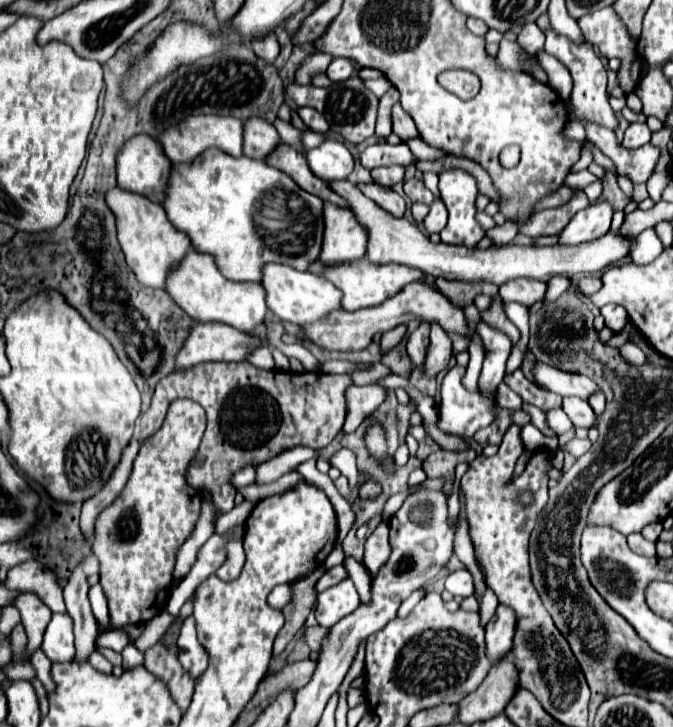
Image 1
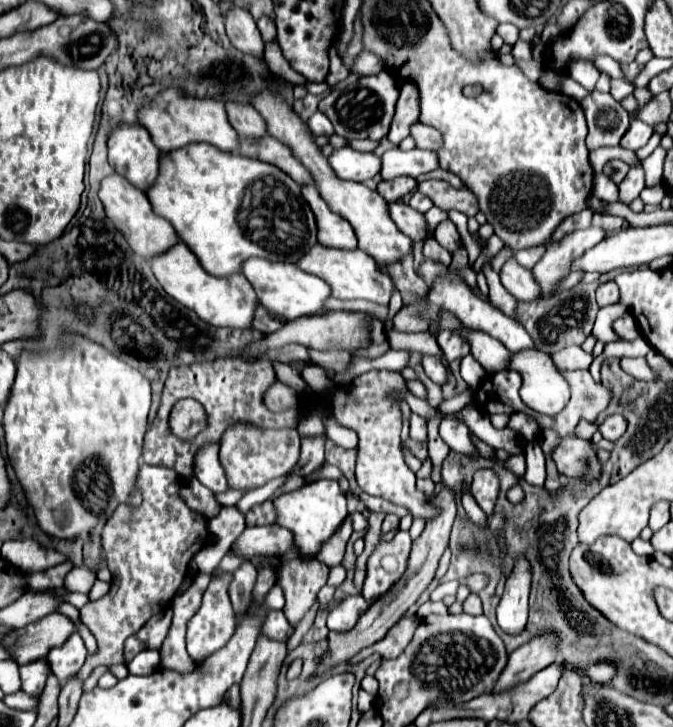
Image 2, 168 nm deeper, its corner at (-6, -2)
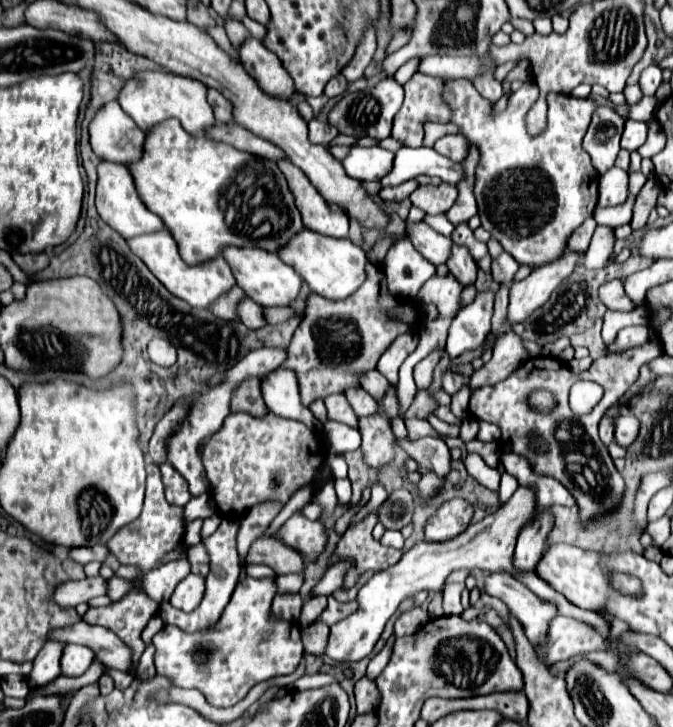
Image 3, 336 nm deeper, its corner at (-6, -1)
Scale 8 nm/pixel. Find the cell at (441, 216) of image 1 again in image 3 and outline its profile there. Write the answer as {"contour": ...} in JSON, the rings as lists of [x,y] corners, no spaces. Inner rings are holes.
{"contour":[[[454,245],[452,255],[450,255],[446,265],[450,269],[450,275],[454,275],[458,279],[458,283],[462,283],[462,287],[474,285],[474,281],[476,281],[476,263],[470,257],[468,249]]]}

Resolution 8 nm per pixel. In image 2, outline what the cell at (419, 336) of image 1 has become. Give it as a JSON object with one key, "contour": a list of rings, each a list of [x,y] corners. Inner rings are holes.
{"contour":[[[424,356],[422,358],[422,366],[426,376],[436,382],[436,384],[444,384],[446,382],[446,366],[442,360],[438,360],[438,356]]]}

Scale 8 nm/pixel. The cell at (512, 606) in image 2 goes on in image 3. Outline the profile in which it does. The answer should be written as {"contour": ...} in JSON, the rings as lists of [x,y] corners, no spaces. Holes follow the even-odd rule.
{"contour":[[[542,511],[520,531],[514,553],[516,569],[534,571],[546,549],[546,539],[552,527],[554,527],[554,515],[550,511]]]}

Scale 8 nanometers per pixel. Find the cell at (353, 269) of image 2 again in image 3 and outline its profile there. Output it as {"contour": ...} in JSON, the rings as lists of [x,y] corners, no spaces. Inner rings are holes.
{"contour":[[[302,229],[282,251],[276,251],[278,257],[288,263],[308,285],[314,293],[326,297],[326,299],[346,299],[350,297],[366,279],[364,265],[366,265],[366,253],[354,245],[348,237],[346,239],[334,239],[328,235],[318,235],[316,231]]]}

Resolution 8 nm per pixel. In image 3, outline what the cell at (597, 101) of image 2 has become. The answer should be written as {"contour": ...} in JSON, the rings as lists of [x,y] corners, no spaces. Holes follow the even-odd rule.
{"contour":[[[598,107],[592,115],[592,123],[584,135],[582,147],[590,155],[592,165],[600,175],[606,173],[618,157],[622,129],[624,119],[610,111],[610,107]]]}

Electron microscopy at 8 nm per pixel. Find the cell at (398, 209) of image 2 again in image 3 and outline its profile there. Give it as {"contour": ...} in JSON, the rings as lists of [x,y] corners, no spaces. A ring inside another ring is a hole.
{"contour":[[[424,221],[408,227],[408,235],[412,237],[412,245],[414,245],[430,263],[442,265],[442,263],[446,263],[446,259],[450,259],[452,239],[436,233],[436,231],[430,229]]]}

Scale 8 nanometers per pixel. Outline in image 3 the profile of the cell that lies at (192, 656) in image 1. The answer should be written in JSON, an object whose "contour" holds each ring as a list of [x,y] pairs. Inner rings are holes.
{"contour":[[[222,519],[216,533],[210,535],[208,539],[204,539],[204,545],[210,553],[210,573],[206,577],[206,593],[204,593],[204,599],[202,599],[200,607],[196,611],[184,613],[184,611],[174,609],[170,603],[162,603],[158,613],[164,619],[164,623],[178,625],[184,631],[198,631],[198,629],[206,629],[206,627],[214,625],[220,619],[222,611],[226,609],[226,605],[230,601],[230,595],[232,595],[236,583],[238,583],[238,575],[240,575],[240,561],[238,561],[238,553],[236,553],[238,523],[240,523],[238,519]]]}

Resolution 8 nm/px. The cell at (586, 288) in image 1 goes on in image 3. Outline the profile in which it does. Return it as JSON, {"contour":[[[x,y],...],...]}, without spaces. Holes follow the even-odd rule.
{"contour":[[[610,281],[602,285],[600,299],[608,305],[608,309],[616,309],[616,311],[632,311],[636,307],[634,301],[624,293],[622,281]]]}

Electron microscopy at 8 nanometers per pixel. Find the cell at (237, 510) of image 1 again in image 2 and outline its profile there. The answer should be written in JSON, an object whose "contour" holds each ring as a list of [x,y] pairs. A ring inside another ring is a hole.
{"contour":[[[324,464],[324,466],[320,466],[320,470],[306,476],[305,482],[312,483],[320,479],[338,480],[340,476],[342,476],[342,472],[340,472],[336,466],[332,466],[332,464]]]}

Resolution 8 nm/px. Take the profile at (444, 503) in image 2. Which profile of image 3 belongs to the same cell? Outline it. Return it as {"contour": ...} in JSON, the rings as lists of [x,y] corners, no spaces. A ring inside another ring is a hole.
{"contour":[[[315,622],[314,624],[302,629],[302,642],[304,645],[304,652],[310,654],[324,654],[330,628],[322,622]]]}

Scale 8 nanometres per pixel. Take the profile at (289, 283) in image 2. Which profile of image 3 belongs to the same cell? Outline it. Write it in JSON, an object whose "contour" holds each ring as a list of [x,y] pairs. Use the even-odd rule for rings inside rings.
{"contour":[[[226,247],[222,257],[230,265],[232,275],[236,279],[236,285],[240,289],[244,289],[244,293],[250,299],[254,299],[258,305],[262,305],[262,307],[286,307],[290,301],[296,299],[296,295],[300,291],[302,277],[290,265],[286,265],[276,253],[258,251],[258,247],[252,247],[252,249],[250,247],[240,247],[240,249]]]}

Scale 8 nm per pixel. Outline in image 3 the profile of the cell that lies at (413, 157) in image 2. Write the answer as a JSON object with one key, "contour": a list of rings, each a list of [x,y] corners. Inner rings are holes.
{"contour":[[[402,147],[400,151],[396,151],[392,171],[380,183],[382,187],[396,187],[404,181],[414,179],[416,175],[436,175],[450,185],[458,185],[464,179],[464,169],[460,163],[438,155],[430,147]]]}

